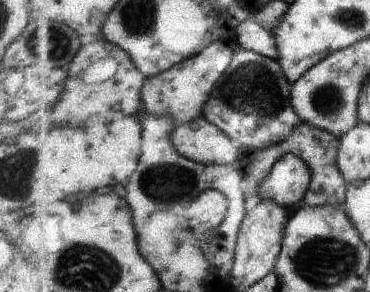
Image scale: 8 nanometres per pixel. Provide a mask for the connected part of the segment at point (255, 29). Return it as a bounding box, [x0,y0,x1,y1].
[235,20,279,60]

